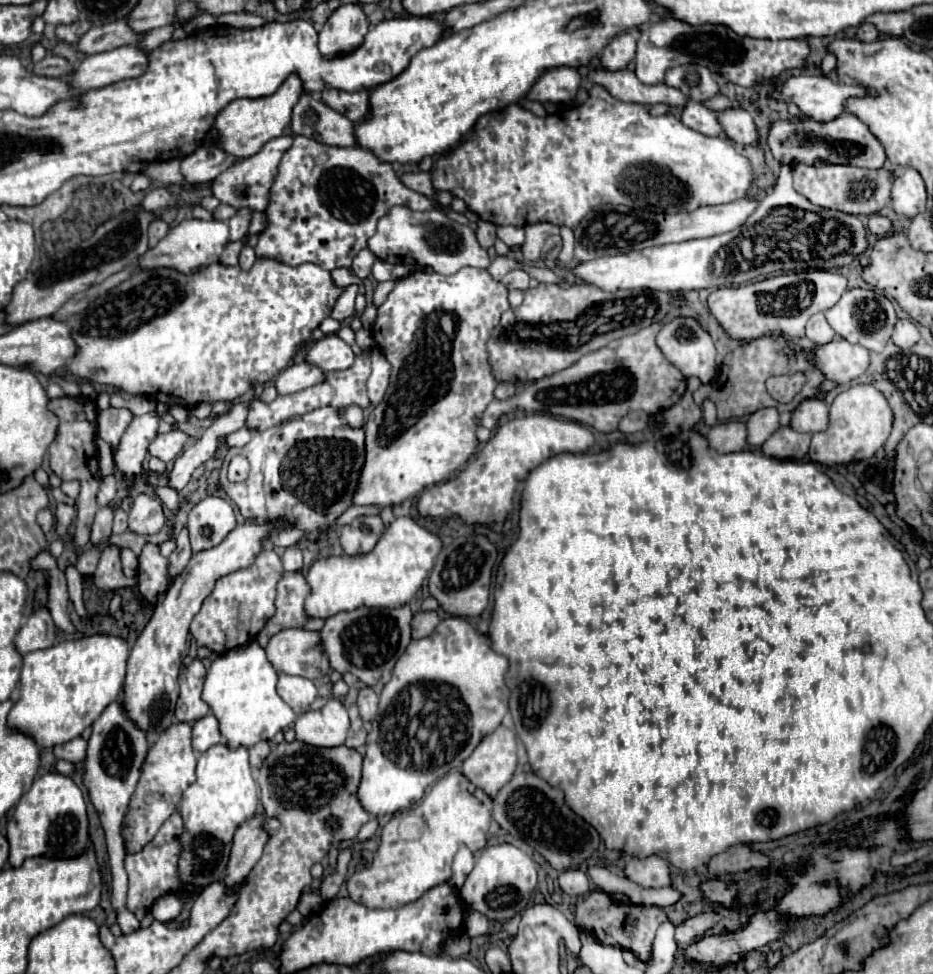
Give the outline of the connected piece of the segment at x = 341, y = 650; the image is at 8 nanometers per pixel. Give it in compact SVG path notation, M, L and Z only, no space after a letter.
M401 606L395 610L377 610L377 608L357 608L353 612L339 612L325 620L321 628L323 650L327 650L327 658L331 662L331 670L339 674L351 672L367 686L375 686L383 672L393 670L395 662L403 654L403 650L411 642L411 610L409 606Z

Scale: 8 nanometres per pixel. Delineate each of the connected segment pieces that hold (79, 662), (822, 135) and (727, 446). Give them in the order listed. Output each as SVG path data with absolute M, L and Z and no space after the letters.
M113 634L81 636L29 652L23 658L21 696L9 712L9 726L33 736L39 746L57 746L81 736L117 700L123 688L127 658L127 640Z
M803 112L793 118L779 118L771 122L767 146L779 164L795 166L795 162L831 162L849 164L859 168L881 168L887 160L881 142L869 132L869 128L853 114L841 114L831 122L819 122L807 118Z
M739 420L717 424L709 430L707 440L711 448L715 448L721 454L745 450L747 448L747 426L745 422L739 422Z

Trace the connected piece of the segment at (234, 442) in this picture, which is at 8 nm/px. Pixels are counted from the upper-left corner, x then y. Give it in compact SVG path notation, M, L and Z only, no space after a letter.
M241 428L241 430L231 432L231 434L225 438L225 444L227 444L227 448L245 446L245 444L247 444L251 438L253 438L253 432L251 432L251 430L247 430L247 428Z

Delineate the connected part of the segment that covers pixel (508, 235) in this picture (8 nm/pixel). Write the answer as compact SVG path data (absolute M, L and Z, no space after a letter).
M499 226L497 228L497 238L501 238L507 246L521 246L523 242L523 228L515 228L515 226Z

